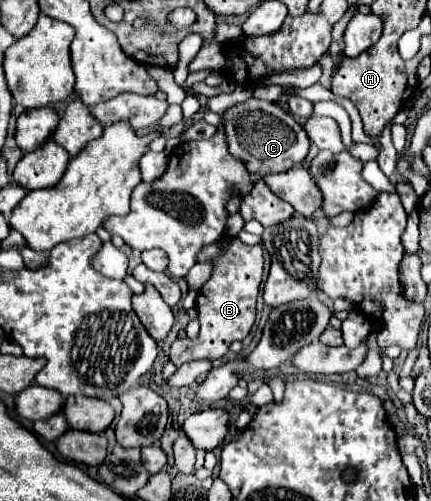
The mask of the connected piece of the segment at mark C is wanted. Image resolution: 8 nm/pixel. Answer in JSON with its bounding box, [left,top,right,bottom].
[224,98,310,176]

